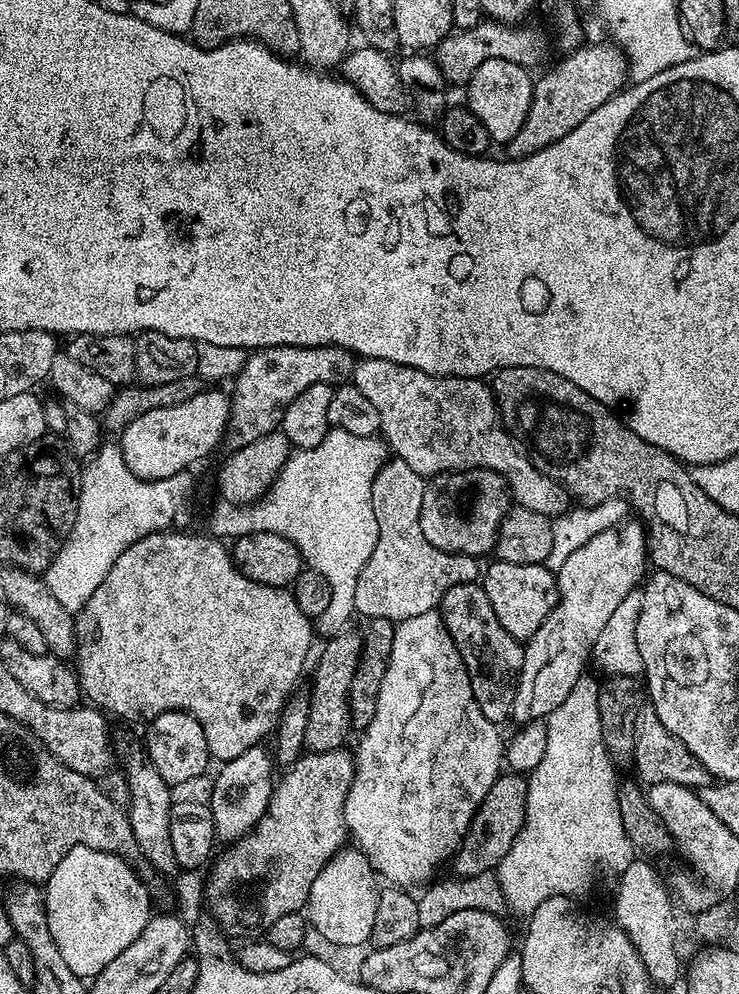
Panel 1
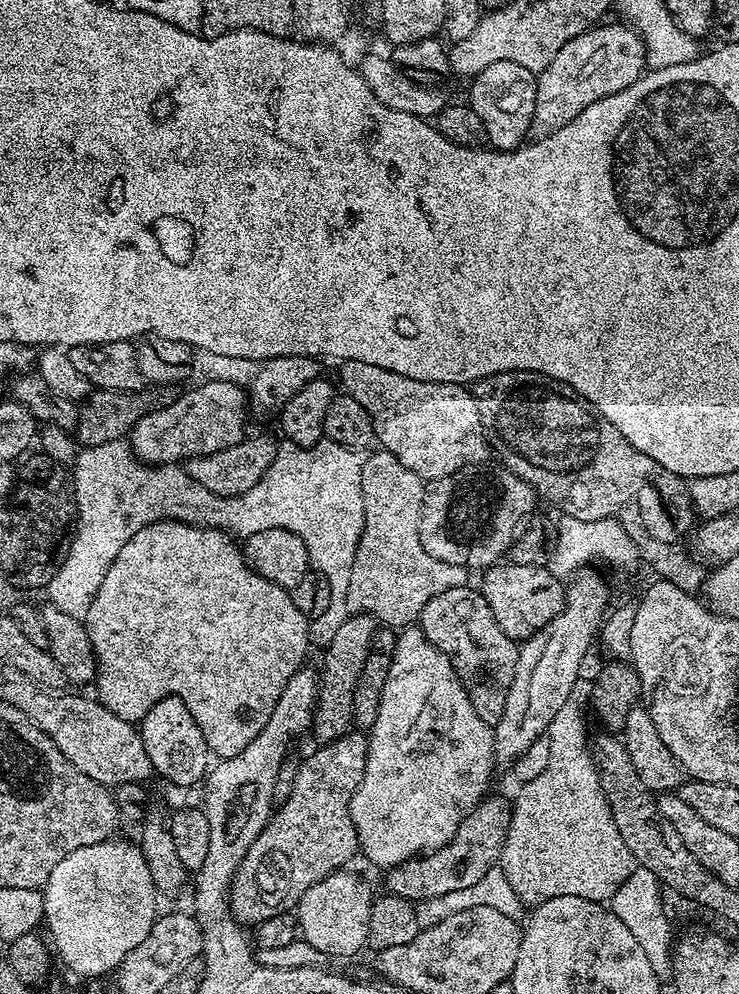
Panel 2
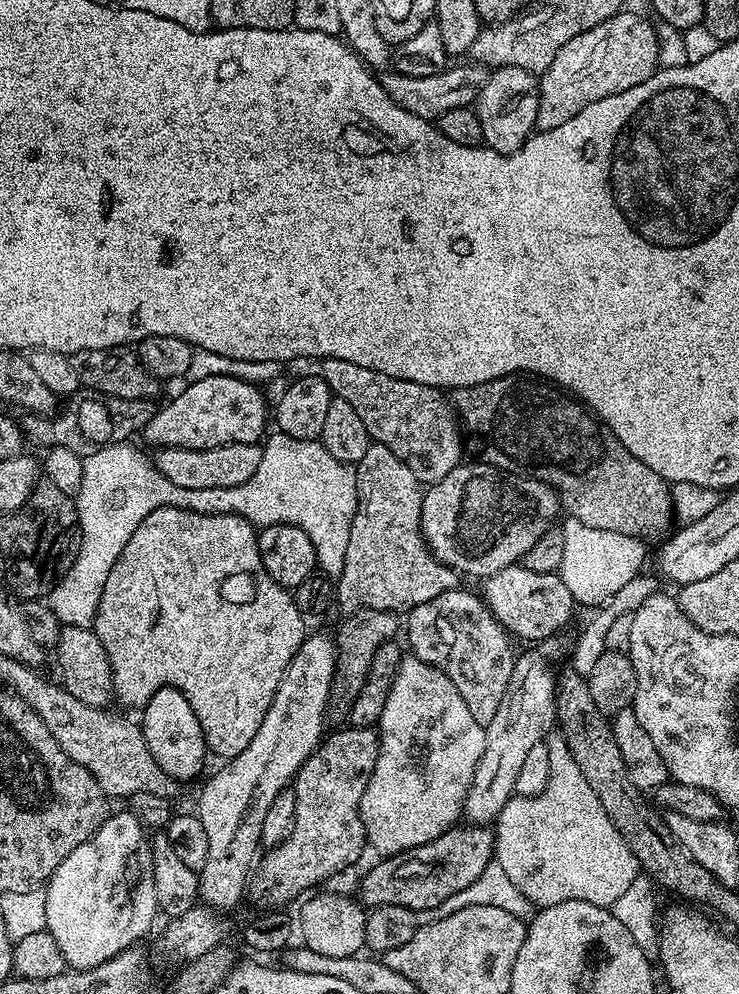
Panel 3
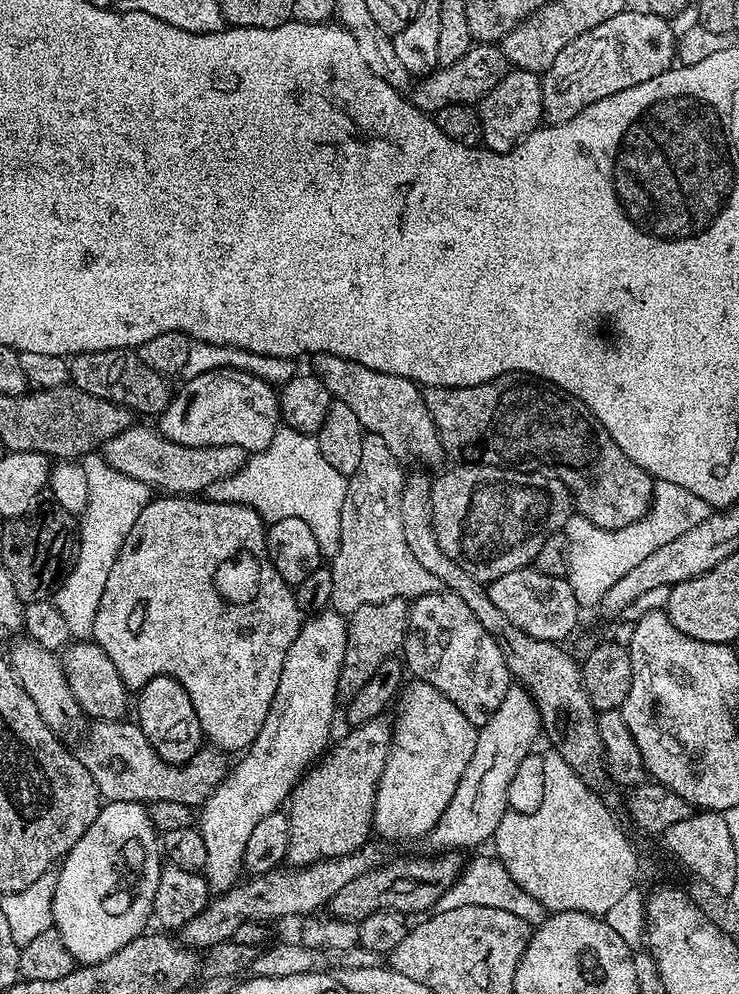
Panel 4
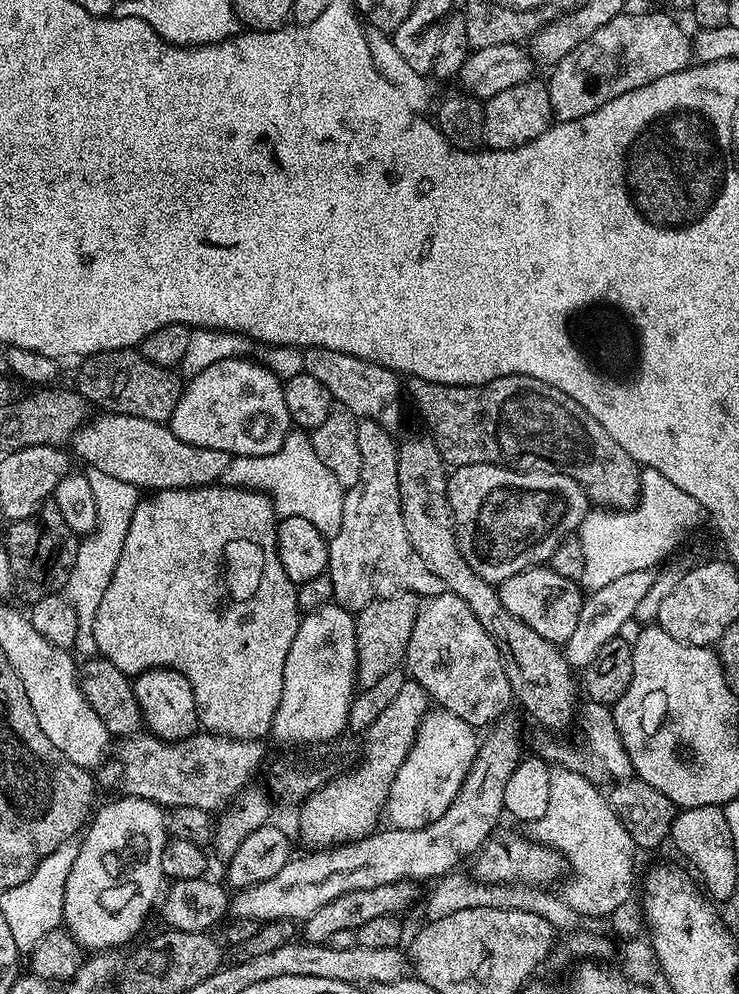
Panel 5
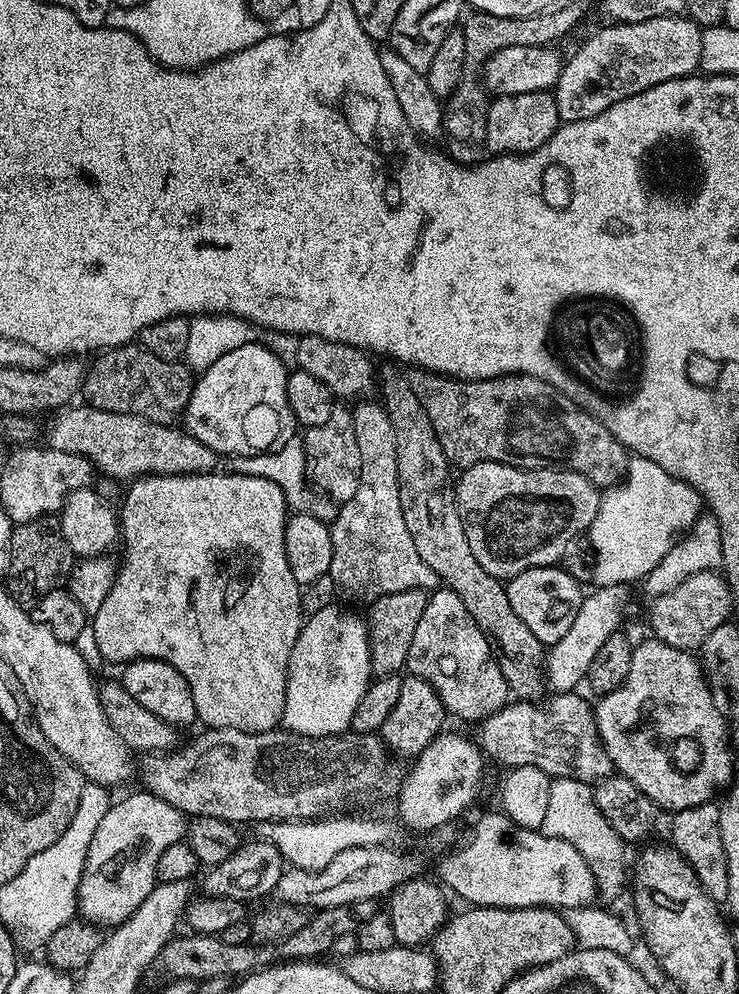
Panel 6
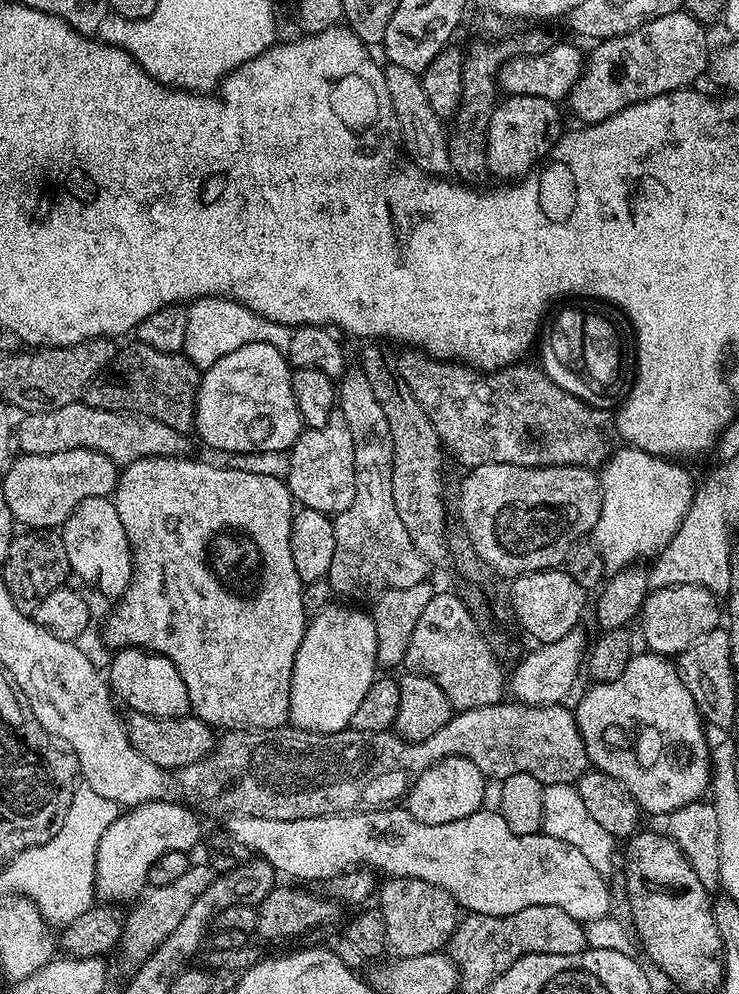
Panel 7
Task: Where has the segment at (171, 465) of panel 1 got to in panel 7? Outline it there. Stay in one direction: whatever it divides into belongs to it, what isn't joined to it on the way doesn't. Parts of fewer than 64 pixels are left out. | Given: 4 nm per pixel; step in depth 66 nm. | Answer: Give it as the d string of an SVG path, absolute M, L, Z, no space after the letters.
M254 342L250 346L242 346L242 350L234 350L234 354L226 354L226 358L218 358L214 366L203 369L200 377L200 389L196 395L196 423L194 425L195 435L200 435L212 448L217 448L217 453L226 452L282 452L287 453L292 445L296 443L302 431L302 421L298 402L294 402L294 390L292 389L293 369L290 367L287 355L279 352L274 346L266 342Z

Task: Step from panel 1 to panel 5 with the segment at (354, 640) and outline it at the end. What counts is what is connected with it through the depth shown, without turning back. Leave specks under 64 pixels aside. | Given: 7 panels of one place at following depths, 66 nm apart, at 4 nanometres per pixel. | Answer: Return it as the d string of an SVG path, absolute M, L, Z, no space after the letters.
M399 592L381 600L375 600L355 613L357 664L356 682L360 688L369 688L382 678L384 672L400 668L405 663L410 642L410 630L414 630L414 618L420 609L420 600L413 592Z

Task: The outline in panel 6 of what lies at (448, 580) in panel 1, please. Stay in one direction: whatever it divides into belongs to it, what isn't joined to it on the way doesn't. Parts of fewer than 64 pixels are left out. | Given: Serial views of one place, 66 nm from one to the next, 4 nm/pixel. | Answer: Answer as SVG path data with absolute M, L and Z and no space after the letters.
M376 402L353 407L351 413L360 455L360 477L354 498L339 505L336 519L330 524L332 557L328 575L343 595L345 592L365 602L386 594L398 594L402 590L439 589L441 582L438 574L434 574L434 570L418 558L414 538L410 538L410 530L406 530L406 518L402 518L394 426L390 426L390 418Z

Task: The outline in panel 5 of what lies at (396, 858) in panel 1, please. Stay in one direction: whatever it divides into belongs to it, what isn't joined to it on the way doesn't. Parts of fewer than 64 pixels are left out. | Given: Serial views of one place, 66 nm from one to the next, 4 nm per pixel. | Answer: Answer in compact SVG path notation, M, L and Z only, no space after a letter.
M439 706L429 710L418 726L410 754L406 754L406 760L394 774L388 791L387 823L393 828L418 830L442 818L474 762L477 747L478 732L471 724Z

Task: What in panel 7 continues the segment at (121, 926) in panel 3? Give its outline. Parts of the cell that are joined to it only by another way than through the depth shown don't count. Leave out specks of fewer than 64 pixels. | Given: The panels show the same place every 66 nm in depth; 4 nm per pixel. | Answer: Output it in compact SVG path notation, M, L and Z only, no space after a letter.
M172 798L151 800L140 804L137 808L121 811L120 817L102 834L102 842L98 844L98 858L96 859L96 894L104 902L120 902L116 900L132 900L145 891L148 884L150 866L162 858L162 854L171 852L191 853L192 848L200 844L200 820L184 804L175 804Z

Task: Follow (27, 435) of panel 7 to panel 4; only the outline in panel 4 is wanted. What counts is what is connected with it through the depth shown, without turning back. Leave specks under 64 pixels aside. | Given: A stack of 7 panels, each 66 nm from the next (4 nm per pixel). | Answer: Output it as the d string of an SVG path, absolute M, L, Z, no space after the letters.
M140 422L133 423L131 428L122 430L122 434L107 440L102 445L102 455L107 464L114 466L114 470L118 470L130 478L138 478L150 489L173 496L194 496L203 493L218 478L226 478L230 474L242 470L242 466L249 458L249 453L243 452L238 446L206 446L205 448L182 446L178 442L170 442L170 438L166 438L155 427L143 428Z

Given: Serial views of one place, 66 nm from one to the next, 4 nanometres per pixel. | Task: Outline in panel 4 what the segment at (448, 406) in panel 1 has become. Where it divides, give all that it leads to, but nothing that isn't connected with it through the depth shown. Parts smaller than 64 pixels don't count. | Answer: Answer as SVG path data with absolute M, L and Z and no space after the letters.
M329 352L319 353L313 360L316 361L311 371L324 383L326 390L335 399L346 402L346 406L354 410L358 422L362 422L365 433L378 434L378 438L390 446L390 454L397 456L401 462L413 460L416 466L424 466L420 464L436 464L440 456L445 455L434 418L430 418L428 413L421 385L415 380L370 370L370 366L343 360Z

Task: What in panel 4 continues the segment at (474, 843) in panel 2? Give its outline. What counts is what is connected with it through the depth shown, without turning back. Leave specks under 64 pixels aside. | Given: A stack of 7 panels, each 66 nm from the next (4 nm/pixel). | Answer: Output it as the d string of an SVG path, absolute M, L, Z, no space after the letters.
M459 851L423 855L413 860L381 863L363 872L358 878L353 878L351 882L346 882L346 886L342 886L342 890L332 896L331 915L337 920L359 922L378 910L394 910L405 914L431 913L438 900L454 886L465 869L466 860L460 857L463 855Z

